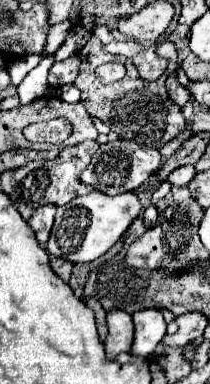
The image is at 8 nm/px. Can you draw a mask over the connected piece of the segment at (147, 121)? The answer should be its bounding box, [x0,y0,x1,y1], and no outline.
[74,37,186,149]

